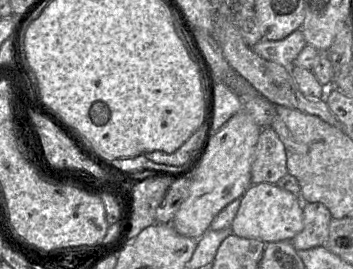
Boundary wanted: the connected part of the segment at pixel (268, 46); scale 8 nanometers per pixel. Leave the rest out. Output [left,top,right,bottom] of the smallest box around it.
[250,29,306,69]

